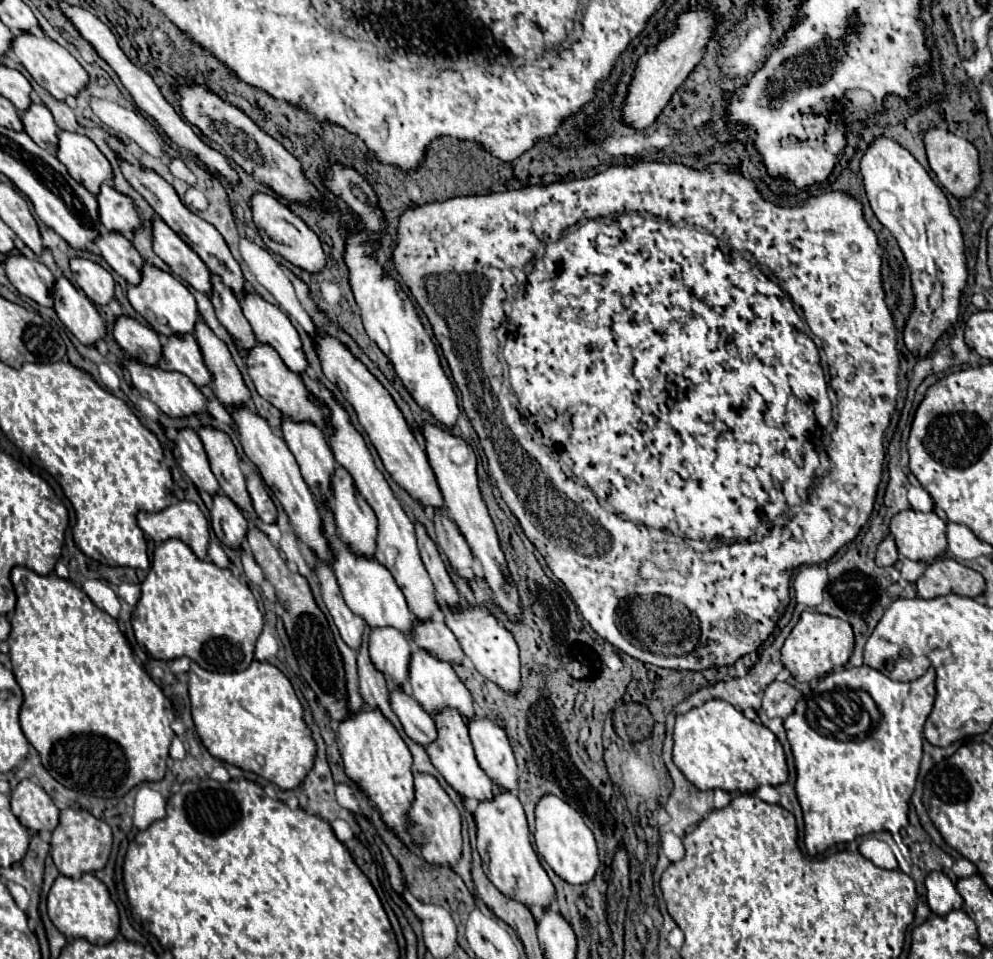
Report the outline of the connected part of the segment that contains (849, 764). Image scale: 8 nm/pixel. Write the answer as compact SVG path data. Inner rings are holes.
M861 665L861 667L843 667L843 669L837 669L833 673L829 673L827 677L823 677L817 687L811 691L811 695L803 697L793 713L787 717L785 721L785 731L787 731L787 739L791 743L791 749L793 749L793 757L795 757L795 767L797 778L795 782L795 791L799 803L801 803L801 809L803 809L803 819L805 819L805 847L809 851L809 855L821 855L825 853L829 847L837 845L837 843L849 843L849 841L855 841L857 837L861 835L869 835L869 833L879 833L879 831L889 831L889 833L897 833L901 827L907 827L909 825L909 799L913 795L913 789L915 789L915 781L917 781L917 773L919 773L919 765L921 765L921 757L923 757L923 725L933 709L933 703L935 703L935 669L929 667L927 673L923 677L919 677L917 681L909 681L909 683L901 683L901 681L891 681L889 677L885 677L883 673L867 667L867 665ZM859 691L865 691L871 695L871 699L875 701L877 709L879 709L879 717L871 717L871 723L869 725L861 725L861 709L859 705L855 703L855 695Z

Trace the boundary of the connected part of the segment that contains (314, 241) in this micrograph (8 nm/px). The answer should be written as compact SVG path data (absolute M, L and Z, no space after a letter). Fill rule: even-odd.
M253 193L251 197L251 211L253 211L253 221L265 241L265 245L283 255L287 261L291 261L293 265L309 271L309 273L317 273L325 267L325 253L321 249L321 241L315 235L315 231L311 231L305 221L295 215L287 205L283 205L277 197L267 195L267 193Z

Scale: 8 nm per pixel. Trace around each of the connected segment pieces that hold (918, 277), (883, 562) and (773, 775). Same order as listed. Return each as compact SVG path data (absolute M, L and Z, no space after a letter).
M879 137L869 145L861 159L861 173L875 217L893 233L911 267L915 311L903 339L911 353L923 357L959 315L959 297L967 281L959 221L951 213L945 193L929 173L907 149L887 137Z
M887 535L881 545L877 547L877 555L875 555L875 563L879 567L891 567L895 565L899 559L899 553L897 553L897 547L895 547L895 541L891 535Z
M713 699L679 715L673 741L673 761L697 789L753 793L759 785L775 787L787 781L785 753L777 737L767 727L749 721L727 701Z

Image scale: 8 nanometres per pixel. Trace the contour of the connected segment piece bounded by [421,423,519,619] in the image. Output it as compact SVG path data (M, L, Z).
M433 423L423 425L421 433L423 433L423 439L425 439L425 451L427 451L429 463L433 467L433 473L437 477L439 489L443 493L445 509L447 509L449 517L457 523L459 531L465 535L465 539L467 539L467 543L471 547L471 551L481 561L485 581L493 589L493 593L497 597L497 603L501 605L501 609L505 613L509 613L513 619L517 619L519 617L519 595L517 595L517 589L515 589L515 585L513 585L513 581L509 577L505 557L503 557L503 553L499 549L499 539L497 539L493 521L491 521L491 517L487 513L487 507L485 507L485 503L481 499L479 487L477 487L477 473L475 473L477 457L475 457L471 445L465 439L455 437L451 431L445 431L445 429L441 429L441 427L433 425Z

